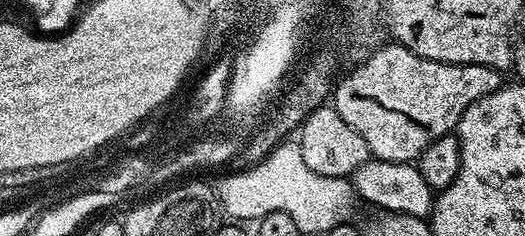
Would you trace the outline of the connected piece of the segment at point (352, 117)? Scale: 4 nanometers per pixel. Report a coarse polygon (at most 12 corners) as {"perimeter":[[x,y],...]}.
{"perimeter":[[385,44],[335,83],[371,157],[415,163],[499,90]]}

